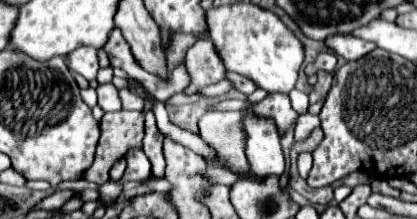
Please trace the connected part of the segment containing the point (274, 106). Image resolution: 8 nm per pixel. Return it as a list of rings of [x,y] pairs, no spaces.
[[[280,93],[268,95],[264,101],[254,105],[252,111],[256,111],[258,115],[264,115],[264,117],[272,117],[278,125],[280,135],[298,119],[298,113],[292,109],[288,95],[280,95]]]

